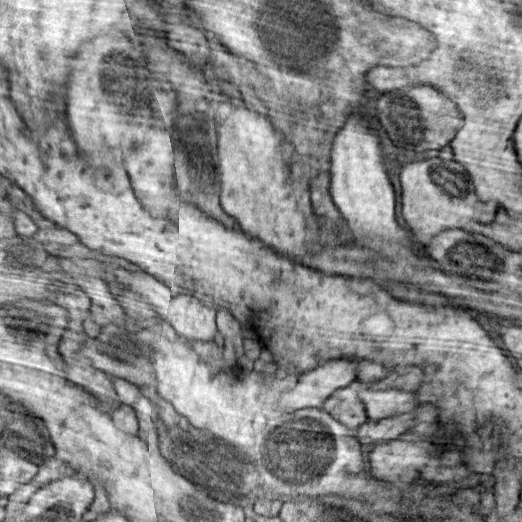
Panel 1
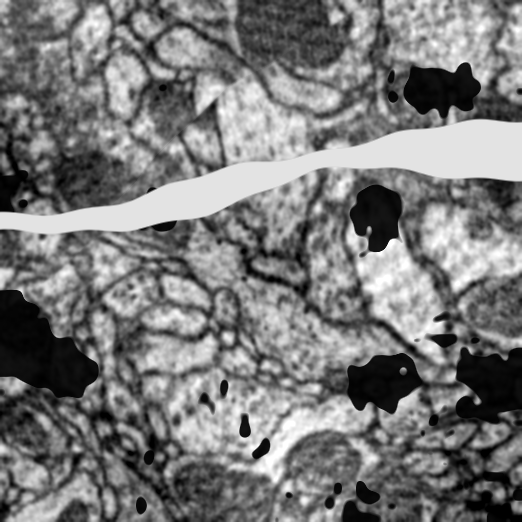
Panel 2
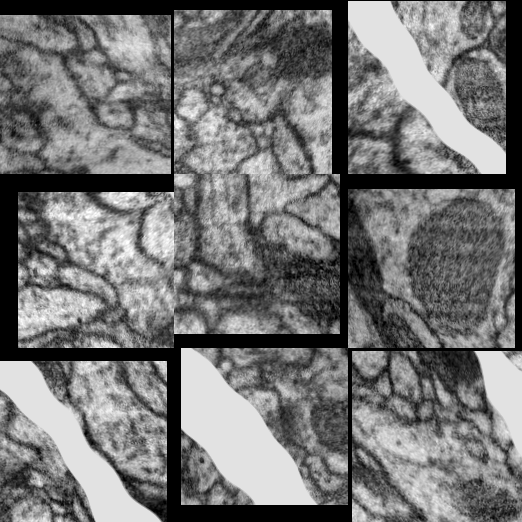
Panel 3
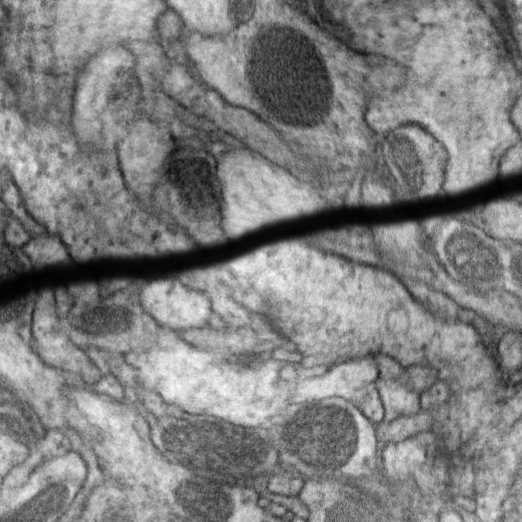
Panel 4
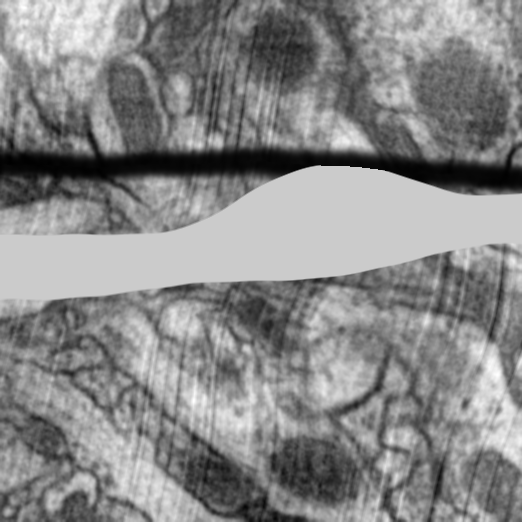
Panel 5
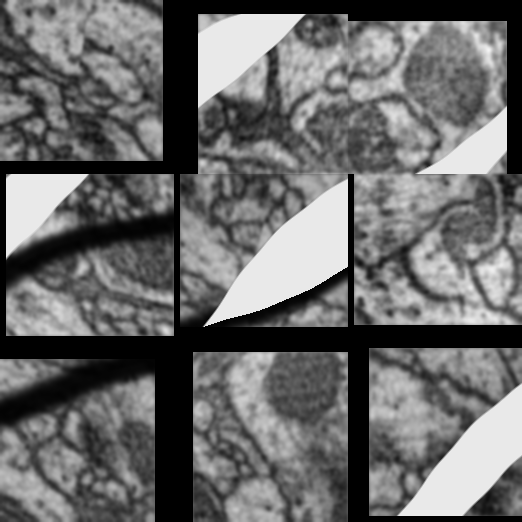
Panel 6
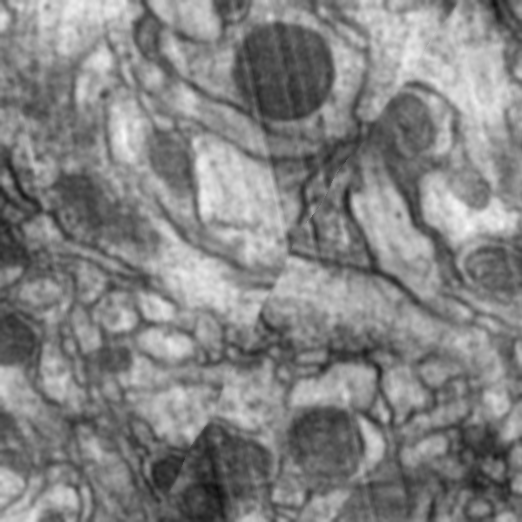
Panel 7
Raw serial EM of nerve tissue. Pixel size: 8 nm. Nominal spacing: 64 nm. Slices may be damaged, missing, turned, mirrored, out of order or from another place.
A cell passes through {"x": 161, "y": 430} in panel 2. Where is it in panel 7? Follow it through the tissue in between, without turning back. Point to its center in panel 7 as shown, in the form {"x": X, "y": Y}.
{"x": 144, "y": 436}

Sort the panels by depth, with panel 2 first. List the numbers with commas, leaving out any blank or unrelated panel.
2, 7, 4, 1, 6, 5, 3

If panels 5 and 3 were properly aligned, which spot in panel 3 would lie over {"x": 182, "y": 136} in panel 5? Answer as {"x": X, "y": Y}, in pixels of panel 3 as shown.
{"x": 195, "y": 131}

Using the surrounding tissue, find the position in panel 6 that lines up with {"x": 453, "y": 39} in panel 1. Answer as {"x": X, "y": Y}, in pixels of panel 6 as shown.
{"x": 414, "y": 40}

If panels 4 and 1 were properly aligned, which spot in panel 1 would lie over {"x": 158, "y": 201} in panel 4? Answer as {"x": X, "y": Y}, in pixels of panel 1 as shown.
{"x": 166, "y": 198}

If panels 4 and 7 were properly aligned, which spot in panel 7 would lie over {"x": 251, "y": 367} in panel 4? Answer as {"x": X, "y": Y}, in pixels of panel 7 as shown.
{"x": 250, "y": 367}

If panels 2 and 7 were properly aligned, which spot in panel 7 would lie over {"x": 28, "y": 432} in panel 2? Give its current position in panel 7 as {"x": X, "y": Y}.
{"x": 7, "y": 438}

